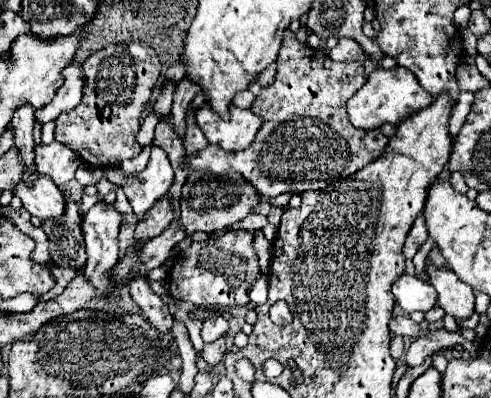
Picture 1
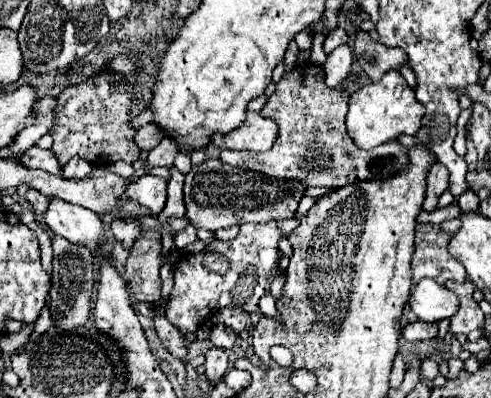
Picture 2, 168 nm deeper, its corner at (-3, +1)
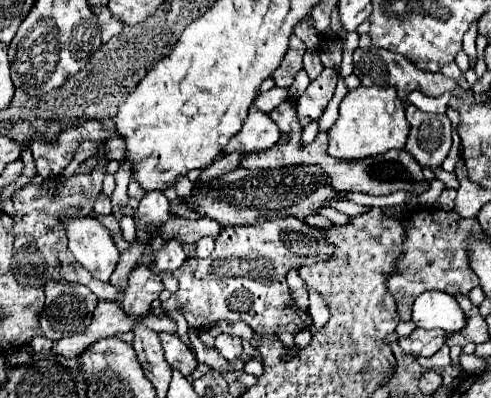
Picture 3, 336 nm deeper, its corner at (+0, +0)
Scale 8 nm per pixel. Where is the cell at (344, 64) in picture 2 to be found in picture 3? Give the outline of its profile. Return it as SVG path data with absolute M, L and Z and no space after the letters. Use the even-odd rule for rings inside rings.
M323 69L321 75L309 85L309 89L297 99L297 115L301 121L301 127L307 127L309 123L317 121L327 103L331 101L337 85L337 73L335 69Z

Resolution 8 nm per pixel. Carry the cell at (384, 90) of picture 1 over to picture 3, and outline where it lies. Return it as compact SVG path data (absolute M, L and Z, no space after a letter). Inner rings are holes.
M357 87L347 93L339 105L339 119L327 131L327 153L341 161L359 161L373 155L381 155L389 149L403 149L409 135L409 123L405 119L405 105L397 99L393 87Z

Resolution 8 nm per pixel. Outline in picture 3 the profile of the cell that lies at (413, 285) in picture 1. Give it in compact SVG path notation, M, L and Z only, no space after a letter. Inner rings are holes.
M425 291L415 299L413 323L423 329L443 329L457 333L465 327L465 313L455 297L443 291Z

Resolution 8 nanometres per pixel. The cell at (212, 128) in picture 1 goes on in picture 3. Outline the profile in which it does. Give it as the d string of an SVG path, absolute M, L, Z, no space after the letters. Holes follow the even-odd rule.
M255 105L249 109L249 115L241 127L241 131L229 141L227 153L231 151L265 151L271 149L279 141L281 133L275 121L259 111Z

